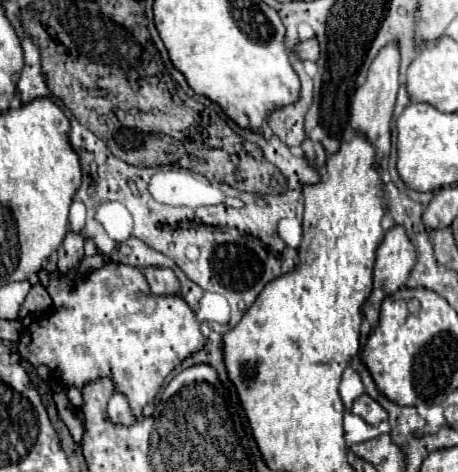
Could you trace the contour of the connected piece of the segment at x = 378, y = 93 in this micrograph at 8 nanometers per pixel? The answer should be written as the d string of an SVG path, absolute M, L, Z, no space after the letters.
M387 43L379 51L377 59L373 59L373 63L369 67L367 81L355 91L355 97L353 97L353 103L351 103L351 127L355 131L361 131L363 135L367 135L367 139L377 149L379 161L391 149L389 123L391 123L391 115L393 115L393 107L395 107L397 89L399 89L399 61L401 61L401 53L399 53L397 43Z

